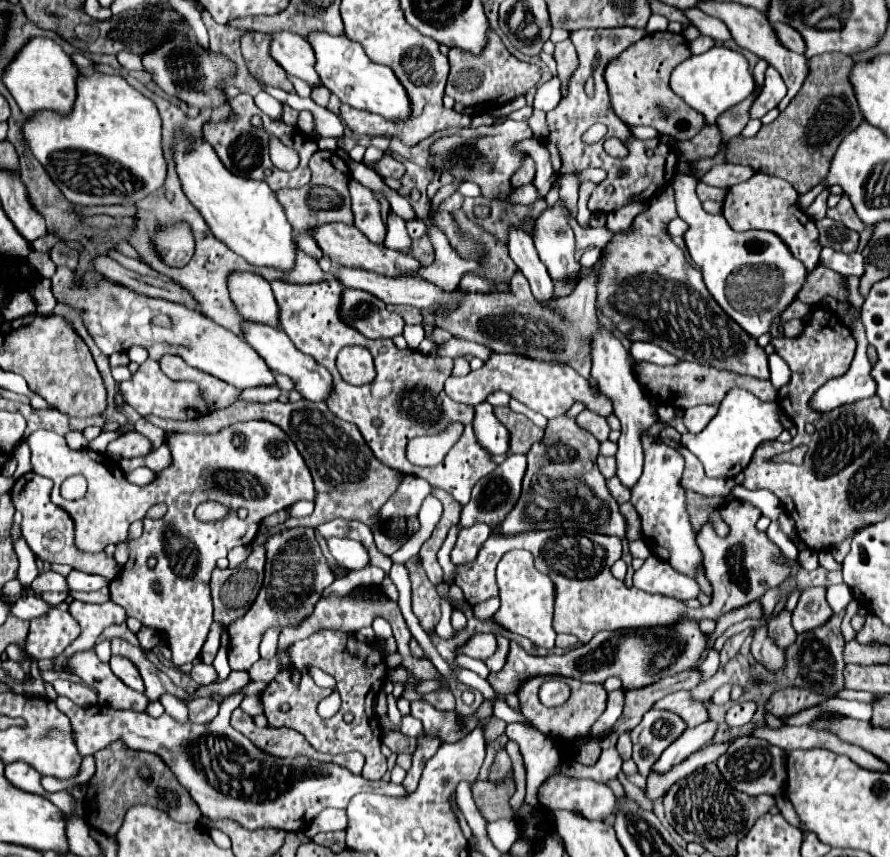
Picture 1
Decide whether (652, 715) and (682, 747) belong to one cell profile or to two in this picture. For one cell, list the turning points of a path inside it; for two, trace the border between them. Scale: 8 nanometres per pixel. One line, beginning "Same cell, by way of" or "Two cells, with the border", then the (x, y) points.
Two cells, with the border (652, 773), (653, 764), (688, 727)

